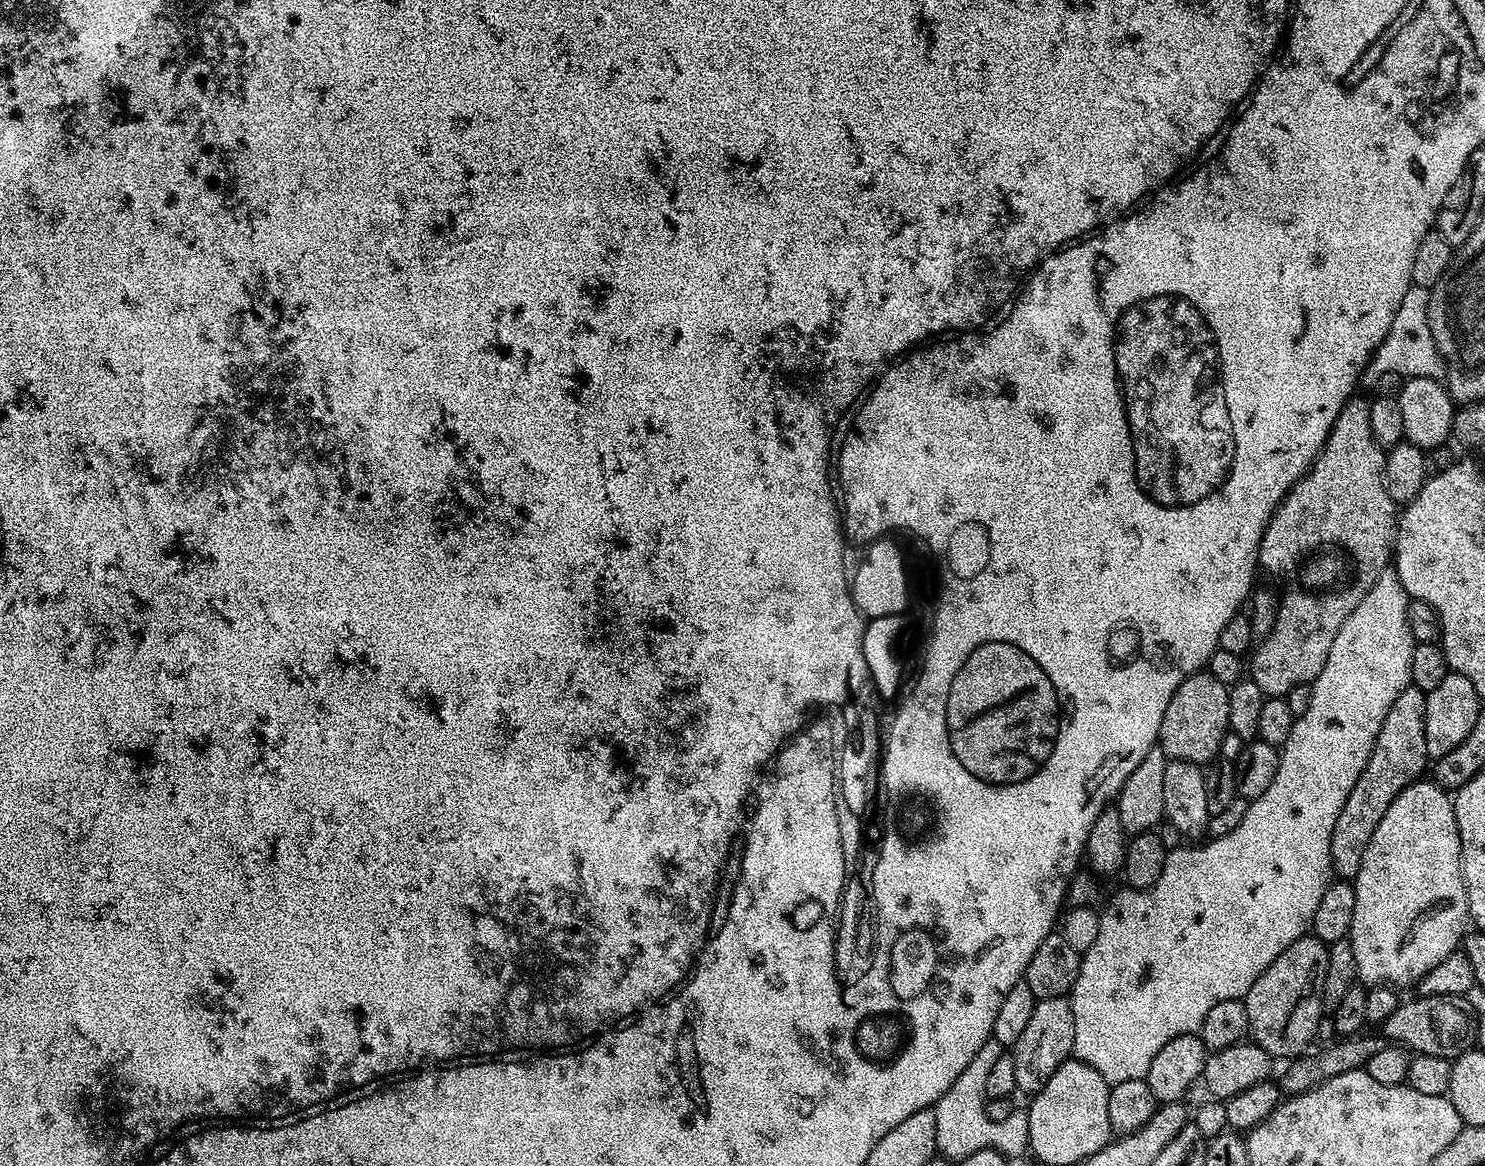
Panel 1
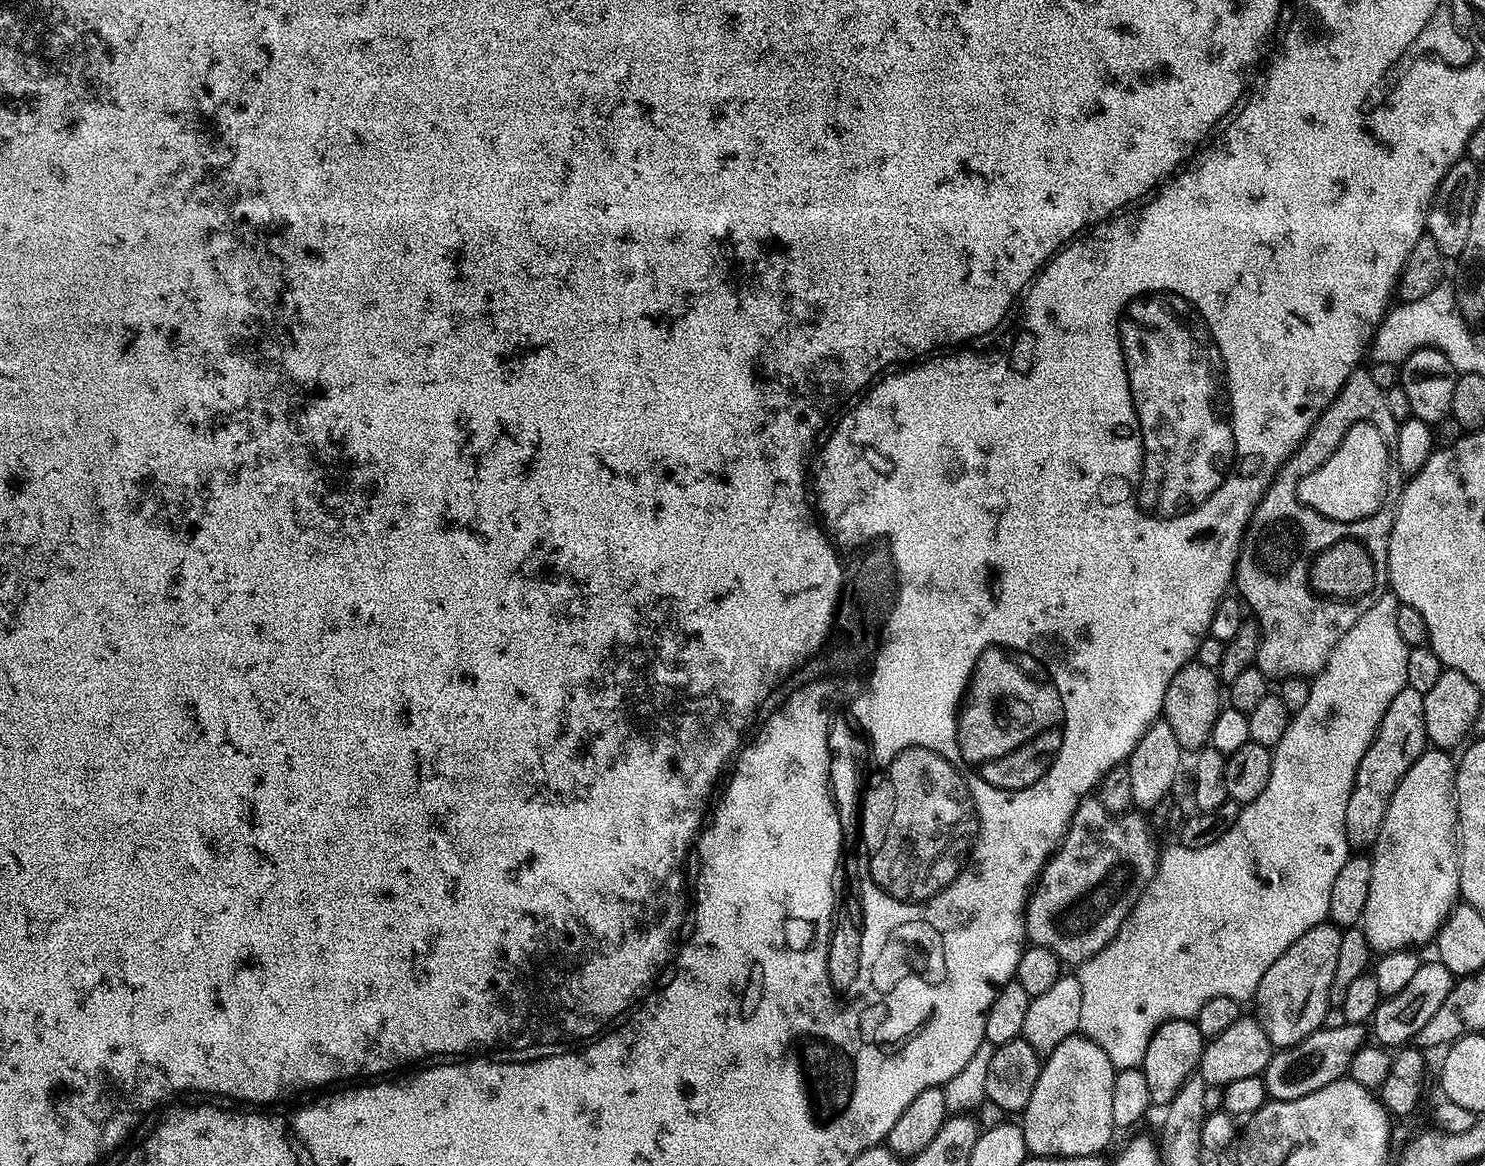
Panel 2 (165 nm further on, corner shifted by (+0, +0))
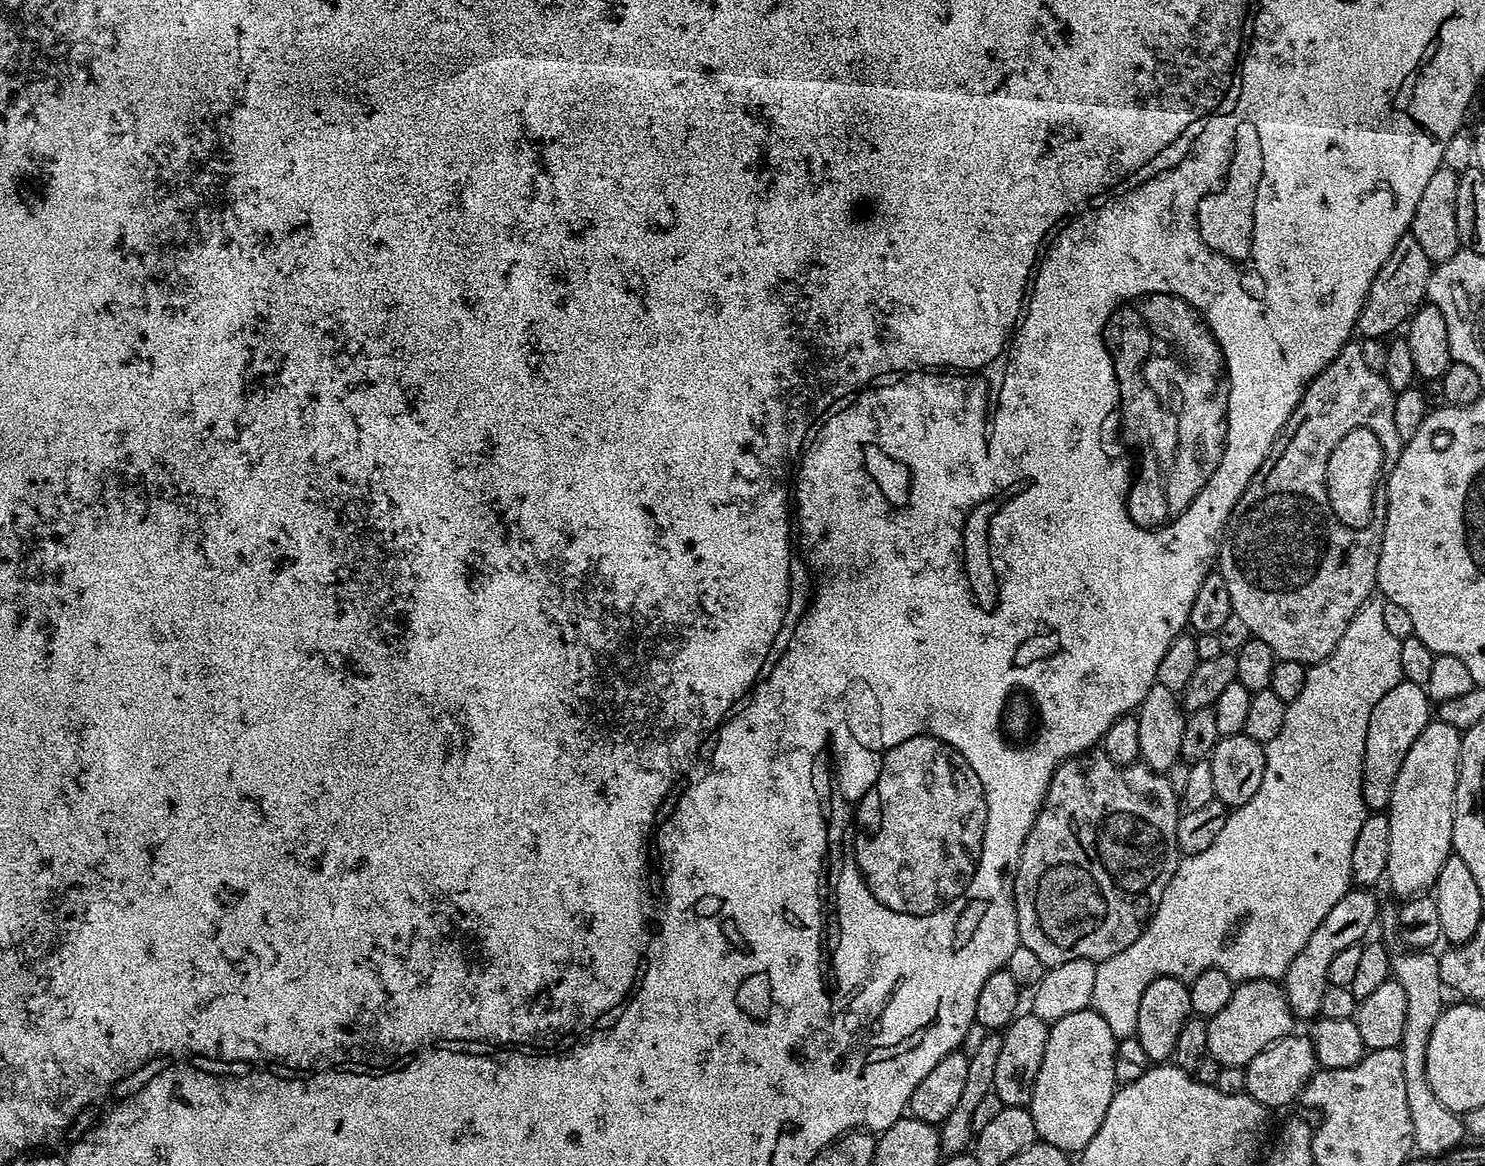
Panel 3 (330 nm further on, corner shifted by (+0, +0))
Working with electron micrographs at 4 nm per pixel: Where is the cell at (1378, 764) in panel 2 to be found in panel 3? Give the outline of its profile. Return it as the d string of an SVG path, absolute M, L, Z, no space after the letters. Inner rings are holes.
M1401 679L1389 692L1382 694L1382 702L1374 706L1370 714L1370 726L1366 726L1362 774L1362 798L1369 810L1387 809L1394 782L1398 778L1398 770L1402 770L1402 762L1406 762L1406 754L1410 751L1410 746L1414 746L1414 738L1422 734L1429 719L1430 701L1425 685L1415 684L1406 679Z

